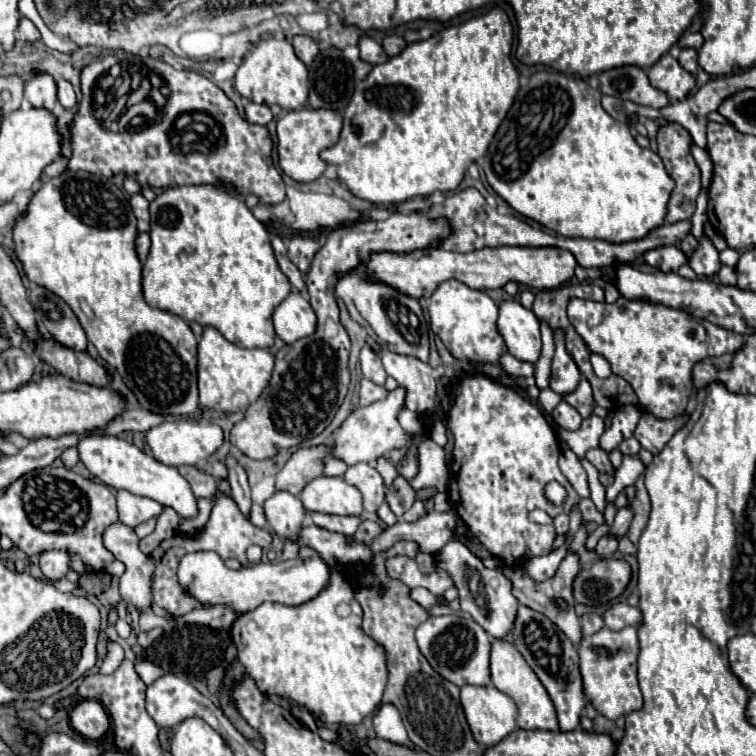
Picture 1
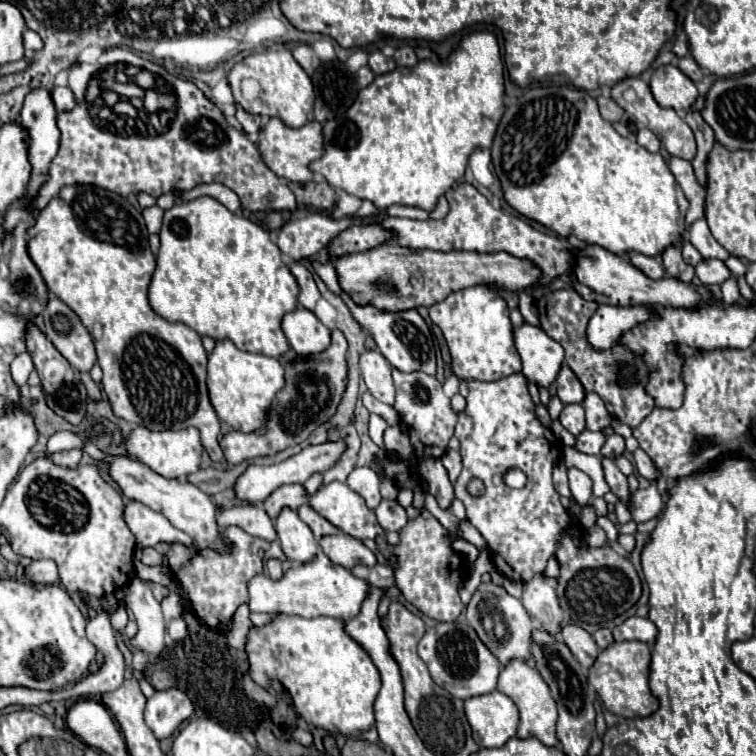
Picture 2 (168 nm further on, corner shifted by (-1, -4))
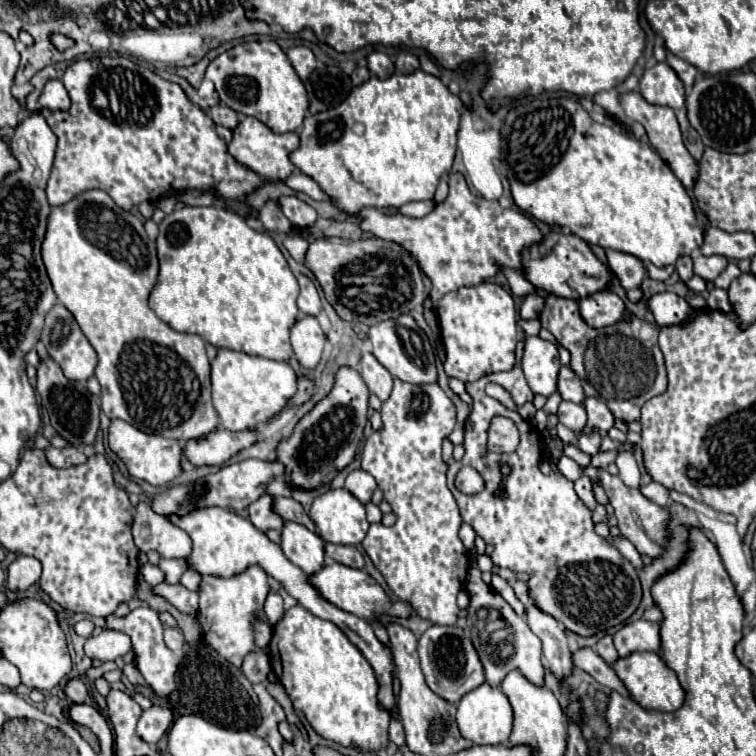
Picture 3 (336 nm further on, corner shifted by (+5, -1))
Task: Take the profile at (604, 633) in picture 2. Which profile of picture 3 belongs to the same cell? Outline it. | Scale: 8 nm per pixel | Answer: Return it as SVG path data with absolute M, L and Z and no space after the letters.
M604 636L604 638L594 646L594 650L596 650L608 664L612 664L612 662L618 658L618 652L616 652L616 648L614 648L612 636Z

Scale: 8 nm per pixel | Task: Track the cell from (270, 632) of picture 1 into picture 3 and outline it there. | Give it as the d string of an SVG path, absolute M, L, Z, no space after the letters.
M296 604L286 610L284 618L274 626L270 662L290 694L294 710L300 712L320 736L362 752L378 752L390 744L390 712L382 712L380 708L376 674L364 654L336 624L316 618Z

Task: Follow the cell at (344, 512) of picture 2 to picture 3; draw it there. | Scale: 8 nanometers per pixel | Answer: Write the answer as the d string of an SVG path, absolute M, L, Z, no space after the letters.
M328 490L318 496L310 508L310 518L318 534L332 544L358 546L368 532L364 504L348 490Z

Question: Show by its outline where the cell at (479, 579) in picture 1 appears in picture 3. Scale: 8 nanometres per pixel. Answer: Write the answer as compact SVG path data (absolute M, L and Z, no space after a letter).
M484 588L484 592L474 592L470 608L468 608L468 628L472 636L472 644L478 652L478 658L484 666L484 676L490 686L500 686L504 676L512 670L520 670L526 680L536 686L544 682L544 666L542 666L542 646L538 636L532 634L528 624L516 616L512 606L498 596L494 590Z

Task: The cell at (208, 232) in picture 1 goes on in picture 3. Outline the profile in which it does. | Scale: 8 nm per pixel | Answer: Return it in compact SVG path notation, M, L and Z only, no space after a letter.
M220 205L183 206L160 222L156 248L160 258L160 276L150 294L150 306L170 328L198 334L204 342L216 348L228 348L280 362L288 362L294 356L290 346L290 328L300 318L296 306L298 280L290 272L284 254L266 232L252 230L244 218Z

